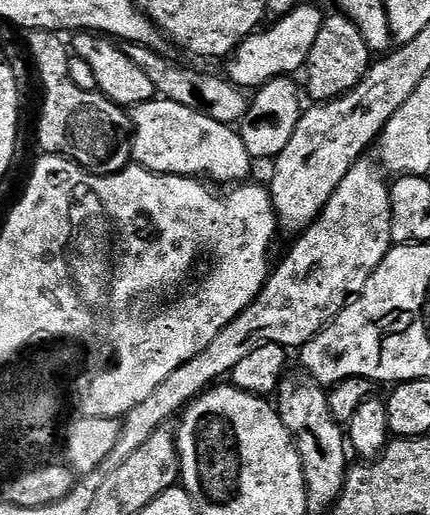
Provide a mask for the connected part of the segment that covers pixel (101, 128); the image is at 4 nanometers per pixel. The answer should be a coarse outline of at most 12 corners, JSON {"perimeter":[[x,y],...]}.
{"perimeter":[[29,31],[44,101],[40,152],[113,176],[133,163],[132,118],[78,90],[59,32]]}

